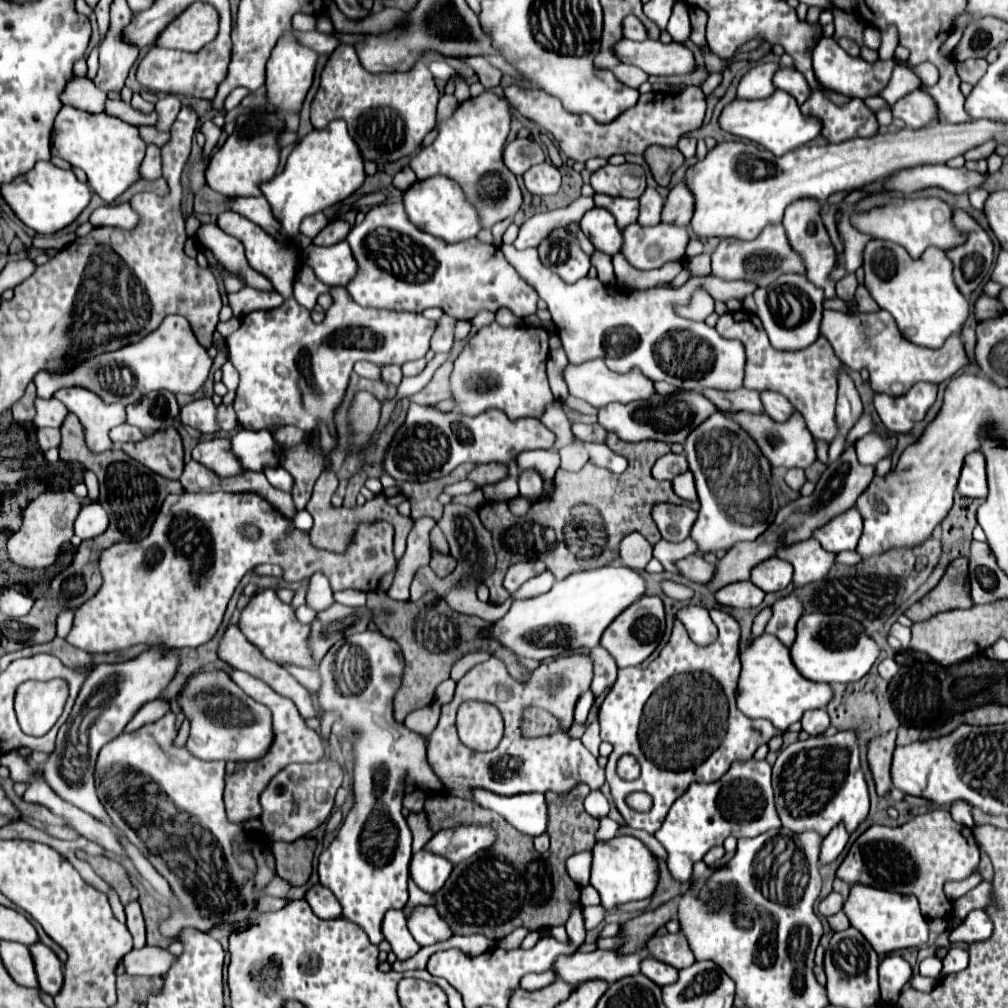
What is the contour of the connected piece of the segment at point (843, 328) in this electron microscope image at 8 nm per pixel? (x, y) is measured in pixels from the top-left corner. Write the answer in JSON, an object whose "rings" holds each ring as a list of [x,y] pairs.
{"rings":[[[825,309],[821,319],[821,335],[829,339],[831,347],[835,349],[835,355],[839,355],[839,359],[847,367],[855,371],[861,371],[865,367],[871,377],[871,387],[877,393],[887,395],[903,395],[911,389],[911,385],[919,381],[943,383],[957,373],[957,367],[963,369],[969,363],[961,333],[953,333],[941,349],[919,347],[901,335],[895,319],[887,311],[849,315]]]}

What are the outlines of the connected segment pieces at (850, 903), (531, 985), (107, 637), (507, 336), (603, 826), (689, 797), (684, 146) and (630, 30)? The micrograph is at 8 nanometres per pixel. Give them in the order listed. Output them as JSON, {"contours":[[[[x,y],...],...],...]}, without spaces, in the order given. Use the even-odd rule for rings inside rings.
{"contours":[[[[851,885],[849,897],[843,903],[843,911],[851,927],[855,927],[879,955],[887,955],[905,947],[919,947],[929,937],[927,919],[919,913],[917,901],[907,895],[875,889],[869,885]]],[[[543,971],[543,973],[529,973],[527,977],[523,977],[521,987],[527,991],[535,991],[541,987],[547,987],[551,981],[555,981],[555,973],[553,971]]],[[[215,491],[215,493],[181,493],[181,495],[169,495],[165,497],[159,513],[157,513],[157,519],[151,527],[151,533],[147,537],[143,537],[141,541],[127,541],[127,543],[115,543],[107,549],[101,551],[101,557],[99,557],[99,569],[101,569],[101,575],[103,575],[103,585],[101,589],[97,591],[95,597],[91,597],[87,603],[83,603],[77,611],[75,611],[75,619],[73,619],[73,627],[67,635],[67,643],[71,643],[73,647],[77,649],[83,649],[87,653],[103,653],[103,651],[119,651],[119,649],[125,649],[129,645],[137,645],[137,643],[143,643],[143,645],[153,645],[153,643],[165,643],[165,645],[171,645],[171,647],[199,647],[203,643],[207,643],[219,629],[221,621],[223,621],[223,615],[225,615],[225,609],[227,609],[227,603],[235,591],[235,587],[239,585],[241,577],[245,573],[249,573],[255,565],[261,565],[261,563],[275,563],[283,569],[283,579],[287,583],[295,583],[295,581],[303,581],[303,579],[309,579],[313,573],[321,571],[323,575],[327,575],[333,591],[345,591],[345,589],[357,589],[357,591],[375,591],[379,587],[379,581],[383,575],[387,573],[393,573],[395,571],[395,555],[393,555],[393,527],[387,523],[387,521],[375,521],[375,523],[359,523],[359,527],[355,529],[353,537],[351,537],[351,543],[345,547],[343,553],[333,553],[333,551],[323,551],[323,549],[317,549],[311,539],[309,539],[309,531],[299,531],[293,527],[293,521],[283,517],[271,503],[267,503],[263,497],[259,497],[257,493],[225,493],[225,491]],[[243,523],[253,523],[259,527],[261,531],[261,537],[259,541],[249,541],[249,539],[243,539],[241,533],[239,533],[239,527]]],[[[497,321],[481,327],[453,361],[449,385],[455,411],[467,417],[475,417],[487,409],[499,409],[509,419],[541,417],[555,401],[545,373],[547,355],[549,333],[541,327],[501,327]]],[[[608,816],[600,819],[599,829],[596,833],[596,841],[608,841],[618,834],[619,824],[613,821]]],[[[749,759],[745,763],[735,763],[719,781],[715,783],[693,783],[669,809],[667,819],[655,833],[655,839],[667,851],[667,865],[677,881],[689,881],[693,863],[701,861],[703,855],[733,835],[755,837],[771,829],[779,829],[779,817],[773,805],[771,787],[771,765],[767,761]]],[[[681,137],[679,143],[677,143],[677,149],[685,155],[685,159],[691,159],[695,155],[695,145],[697,145],[697,139],[693,139],[693,137]]],[[[629,17],[623,25],[623,35],[631,41],[645,41],[647,39],[647,29],[637,17]]]]}

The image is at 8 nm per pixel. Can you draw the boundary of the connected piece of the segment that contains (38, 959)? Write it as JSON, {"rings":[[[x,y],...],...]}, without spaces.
{"rings":[[[41,941],[33,943],[29,947],[29,951],[31,951],[31,957],[33,957],[33,965],[35,965],[35,973],[37,973],[39,987],[45,993],[55,995],[57,989],[63,985],[63,965],[61,965],[61,961]]]}

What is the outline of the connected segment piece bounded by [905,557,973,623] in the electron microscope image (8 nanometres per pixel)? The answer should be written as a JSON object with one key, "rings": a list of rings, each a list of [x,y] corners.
{"rings":[[[957,557],[951,561],[945,569],[945,575],[937,583],[935,589],[931,589],[921,601],[913,603],[905,615],[915,621],[925,621],[927,617],[943,611],[943,609],[967,609],[973,605],[969,595],[969,569],[967,569],[967,557]]]}

